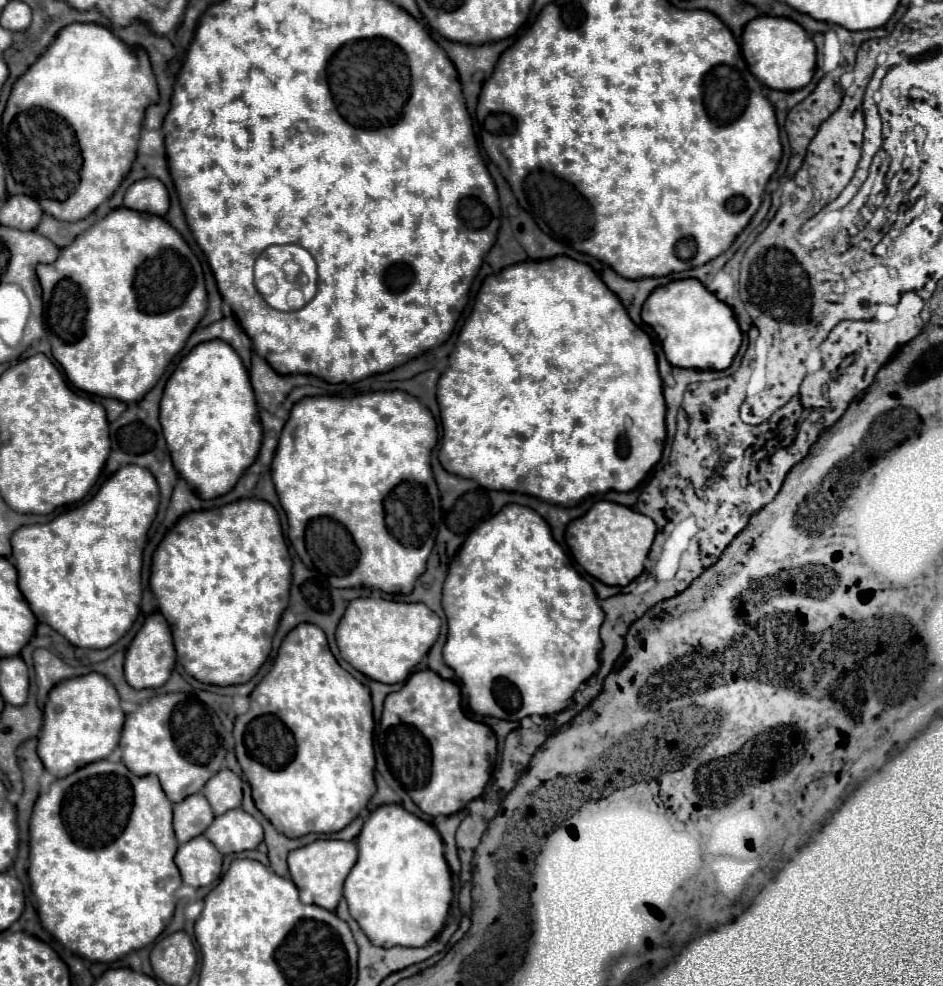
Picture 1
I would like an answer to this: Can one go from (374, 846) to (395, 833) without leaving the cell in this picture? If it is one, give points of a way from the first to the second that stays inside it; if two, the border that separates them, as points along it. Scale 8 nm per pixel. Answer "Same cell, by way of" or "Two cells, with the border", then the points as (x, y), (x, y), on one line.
Same cell, by way of (384, 844)

